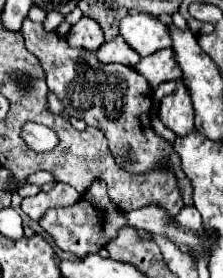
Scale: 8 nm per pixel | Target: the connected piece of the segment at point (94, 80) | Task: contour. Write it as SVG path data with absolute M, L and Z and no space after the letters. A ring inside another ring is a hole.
M25 19L21 33L25 37L25 47L41 61L49 91L55 93L57 99L65 105L69 117L83 119L87 125L101 129L109 141L109 149L115 161L129 173L143 173L159 161L171 161L181 185L183 201L185 205L191 205L193 187L181 169L181 159L173 151L173 145L159 137L151 127L153 95L145 77L125 65L101 65L101 61L97 61L97 53L89 53L87 49L73 49L63 37L47 31L43 23Z

